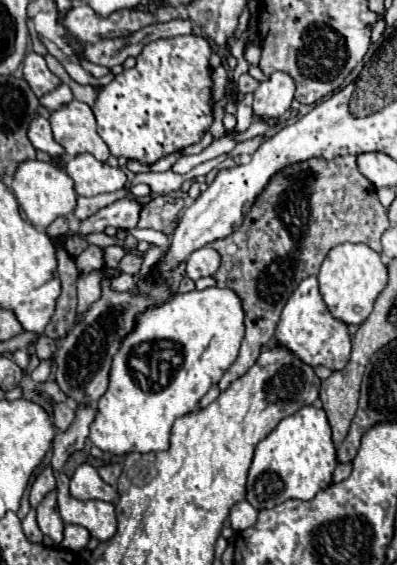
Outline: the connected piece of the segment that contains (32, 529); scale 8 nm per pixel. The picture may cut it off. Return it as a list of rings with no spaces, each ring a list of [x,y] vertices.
[[[32,508],[28,514],[26,514],[26,518],[22,520],[22,528],[24,528],[24,534],[26,534],[26,538],[30,540],[30,542],[42,542],[42,532],[38,530],[38,524],[36,524],[36,510]]]

